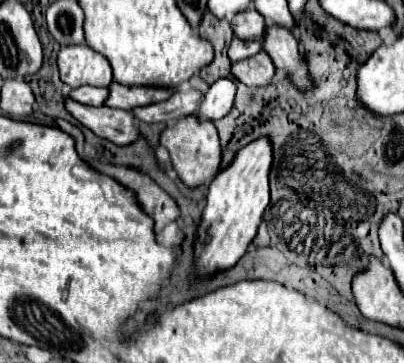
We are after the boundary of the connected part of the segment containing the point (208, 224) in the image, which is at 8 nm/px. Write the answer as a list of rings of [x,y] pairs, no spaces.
[[[258,137],[242,147],[232,163],[222,169],[208,187],[208,203],[202,213],[196,241],[196,265],[200,275],[212,275],[216,271],[230,269],[246,253],[256,229],[262,221],[262,213],[270,203],[270,169],[272,169],[272,141]]]

